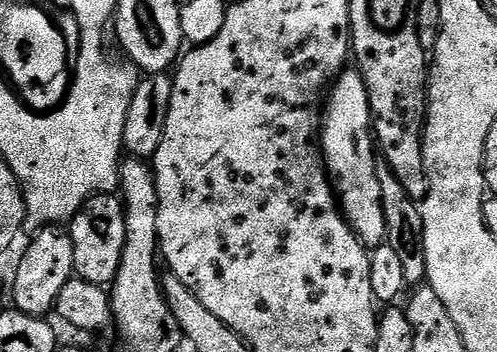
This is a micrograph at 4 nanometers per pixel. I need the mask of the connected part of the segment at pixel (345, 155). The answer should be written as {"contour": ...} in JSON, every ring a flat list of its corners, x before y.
{"contour":[[346,70,332,81,327,92,327,99,323,104,319,143,321,154,325,157,325,170,332,177,331,183,339,201,339,207,346,222,353,228,353,233,361,239,362,244,370,250,386,243,383,202,380,196,380,186,375,176,376,162,379,159,375,151,375,137,371,131,373,115,369,109,369,95,367,86,363,82,360,72]]}

